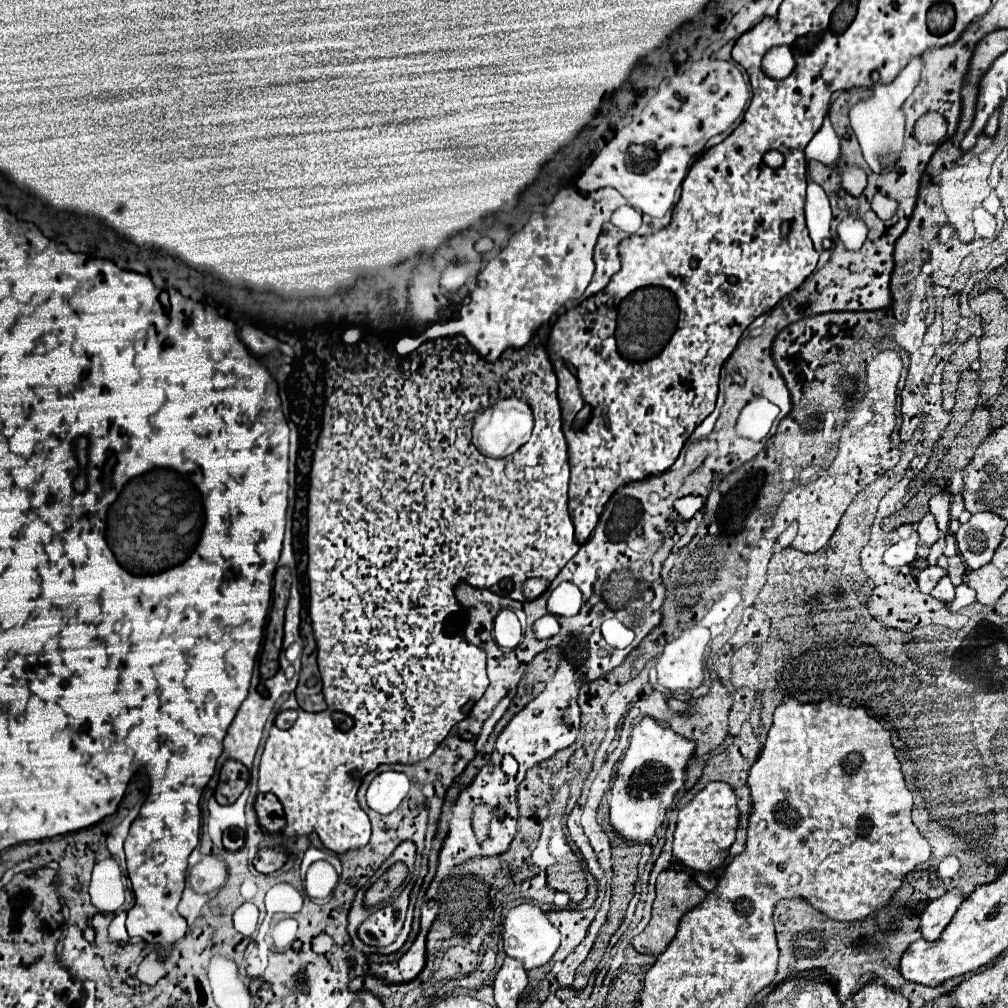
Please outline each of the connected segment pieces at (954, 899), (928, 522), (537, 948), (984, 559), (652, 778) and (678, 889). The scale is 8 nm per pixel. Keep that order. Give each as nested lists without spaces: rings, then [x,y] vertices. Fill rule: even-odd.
[[[949,890],[941,898],[929,902],[929,906],[921,914],[921,934],[927,940],[937,940],[941,932],[951,922],[959,904],[963,902],[963,894],[959,890]]]
[[[925,514],[923,520],[919,522],[919,542],[923,546],[933,546],[937,540],[939,540],[939,530],[937,530],[937,524],[935,524],[935,518],[931,514]]]
[[[525,902],[525,904],[519,904],[519,906],[511,908],[505,916],[503,948],[505,948],[507,956],[521,960],[527,970],[533,970],[533,968],[539,968],[539,966],[543,966],[551,960],[551,956],[559,948],[559,932],[549,922],[547,914],[537,904]]]
[[[993,512],[973,514],[969,522],[961,524],[961,528],[955,534],[957,550],[971,570],[991,562],[993,552],[1003,540],[1005,526],[1007,520],[1001,520],[1001,516]]]
[[[645,716],[631,730],[629,748],[619,762],[617,778],[611,788],[611,824],[613,828],[635,842],[649,842],[655,830],[663,824],[665,812],[671,806],[675,794],[685,782],[685,766],[693,756],[697,744],[685,736],[679,736],[669,726]]]
[[[663,870],[657,878],[657,898],[653,902],[653,916],[651,916],[651,922],[649,926],[631,940],[633,948],[639,952],[639,954],[653,954],[653,956],[659,956],[667,946],[669,942],[673,940],[675,932],[677,932],[677,926],[679,926],[679,920],[685,912],[689,912],[691,908],[695,908],[703,898],[707,896],[707,892],[693,880],[691,874],[687,872],[675,872],[675,870]]]

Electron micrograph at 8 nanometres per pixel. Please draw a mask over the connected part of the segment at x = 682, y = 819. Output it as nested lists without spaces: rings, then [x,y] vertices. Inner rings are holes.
[[[709,782],[701,792],[695,794],[695,798],[685,808],[679,810],[673,856],[695,872],[713,872],[729,856],[729,848],[735,842],[737,824],[739,810],[733,788],[725,782]]]

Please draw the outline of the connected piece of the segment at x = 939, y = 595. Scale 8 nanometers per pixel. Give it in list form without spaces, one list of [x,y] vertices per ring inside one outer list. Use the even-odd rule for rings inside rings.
[[[943,576],[943,580],[937,582],[937,586],[931,590],[931,596],[941,602],[951,602],[955,596],[955,586],[951,584],[949,576]]]

